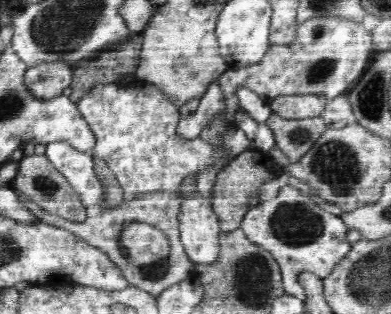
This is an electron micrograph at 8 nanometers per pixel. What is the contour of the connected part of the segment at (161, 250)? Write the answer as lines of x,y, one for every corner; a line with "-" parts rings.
180,190
148,193
134,200
121,202
113,209
103,211
100,216
87,218
81,223
73,223
59,216
50,215
30,202
27,197
24,205
40,222
63,228
90,245
103,249
117,268
121,269
130,285
159,296
163,290
189,278
190,273
198,267
186,255
180,240
178,210
182,201

